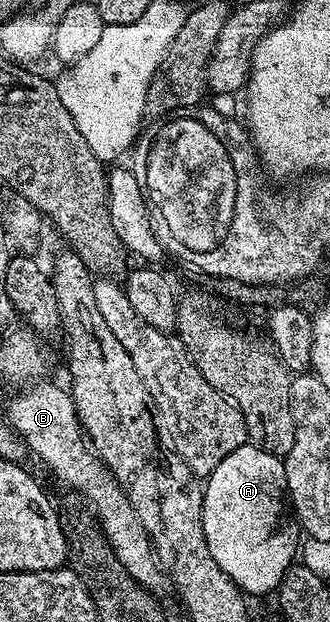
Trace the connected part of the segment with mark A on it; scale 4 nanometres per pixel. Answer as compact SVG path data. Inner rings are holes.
M247 443L236 447L236 451L232 451L232 455L223 459L220 467L205 478L202 518L204 539L208 543L208 551L212 551L212 559L216 559L216 567L220 567L220 571L224 571L224 575L228 575L228 579L232 579L243 594L273 594L299 556L300 526L288 512L286 462L255 445Z

